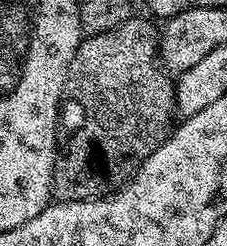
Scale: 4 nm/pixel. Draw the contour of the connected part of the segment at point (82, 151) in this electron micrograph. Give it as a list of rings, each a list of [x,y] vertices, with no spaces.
[[[131,17],[100,37],[86,35],[70,61],[57,117],[52,192],[57,202],[98,199],[118,190],[172,130],[176,116],[176,83],[160,62],[159,28],[146,19]]]

